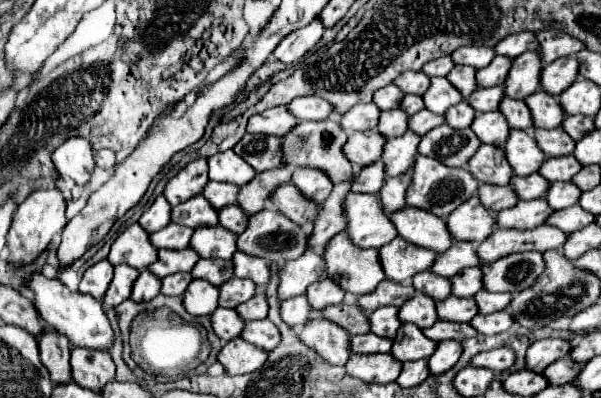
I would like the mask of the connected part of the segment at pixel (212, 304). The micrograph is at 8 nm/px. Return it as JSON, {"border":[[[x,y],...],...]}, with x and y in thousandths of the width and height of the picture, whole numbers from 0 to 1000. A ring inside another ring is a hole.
{"border":[[[321,704],[308,734],[308,779],[321,794],[354,789],[364,759],[364,724],[344,704]]]}

